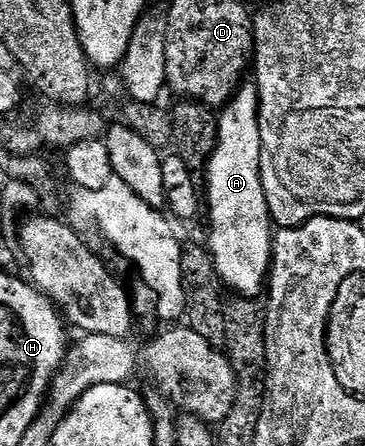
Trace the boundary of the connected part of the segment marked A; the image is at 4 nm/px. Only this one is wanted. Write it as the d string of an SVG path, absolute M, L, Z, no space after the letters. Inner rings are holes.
M246 82L218 116L218 141L204 165L204 204L210 207L208 251L219 281L234 294L247 298L257 297L261 288L263 291L272 255L272 221L262 185L261 153L258 86Z

